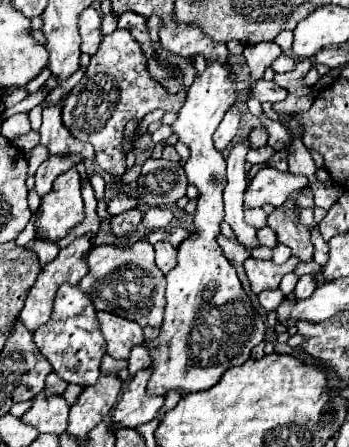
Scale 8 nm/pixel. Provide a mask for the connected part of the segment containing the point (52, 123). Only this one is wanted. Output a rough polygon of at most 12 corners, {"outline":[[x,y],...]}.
{"outline":[[59,104],[43,110],[41,146],[49,156],[95,156],[63,126]]}

